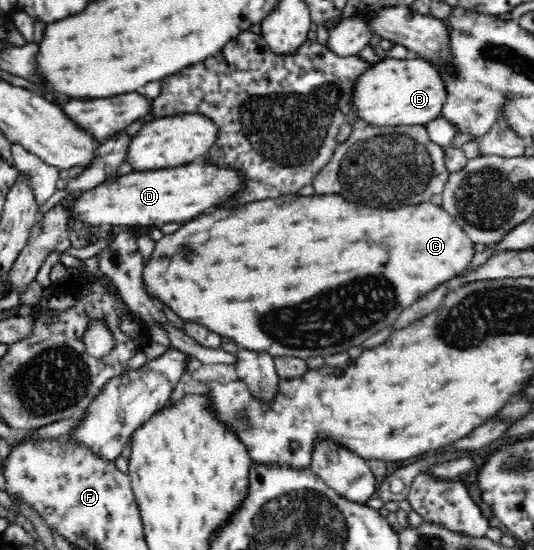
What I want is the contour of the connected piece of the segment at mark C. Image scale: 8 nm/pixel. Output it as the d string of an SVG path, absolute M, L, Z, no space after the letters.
M299 194L293 195L284 195L282 198L268 198L268 200L260 200L260 202L248 202L246 206L242 206L242 208L238 208L236 212L232 212L230 216L226 216L226 210L222 208L222 210L212 210L210 214L202 214L200 218L196 218L196 220L192 220L192 222L188 222L188 224L184 224L180 230L176 230L174 234L168 234L168 236L164 236L162 240L158 240L156 242L156 248L154 248L154 254L152 254L152 258L150 258L150 262L145 262L143 269L143 282L146 288L146 293L150 295L150 298L156 297L158 300L162 300L164 304L168 304L172 311L178 315L180 318L184 318L184 323L188 322L198 322L201 326L204 326L213 333L219 334L220 336L226 336L233 339L233 342L236 343L242 349L248 349L253 351L263 351L264 353L271 354L273 357L276 356L288 356L288 357L296 357L307 359L310 356L321 356L325 358L325 356L330 356L330 354L338 354L338 352L344 352L344 350L350 350L350 348L354 348L356 345L361 345L365 340L368 340L370 336L376 334L378 330L384 330L384 326L390 326L398 316L400 316L400 312L404 310L404 308L408 308L408 306L412 306L416 300L420 300L424 294L428 294L428 292L432 292L434 288L438 288L440 284L444 285L444 282L448 282L448 280L452 281L454 278L463 275L463 273L470 268L470 264L473 262L475 258L475 243L468 237L466 231L456 221L452 218L452 215L448 214L448 211L444 210L444 207L440 205L434 205L430 202L420 202L418 206L404 206L404 208L400 208L400 210L376 210L376 208L368 208L368 206L362 206L362 204L354 204L354 202L348 202L348 200L344 200L342 196L338 196L338 194L326 194L326 196L302 196Z

